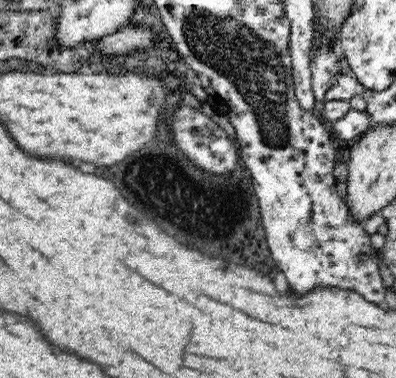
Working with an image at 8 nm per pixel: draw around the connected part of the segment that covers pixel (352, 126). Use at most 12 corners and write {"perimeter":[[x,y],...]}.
{"perimeter":[[350,109],[330,123],[331,137],[346,148],[369,129],[367,111]]}

